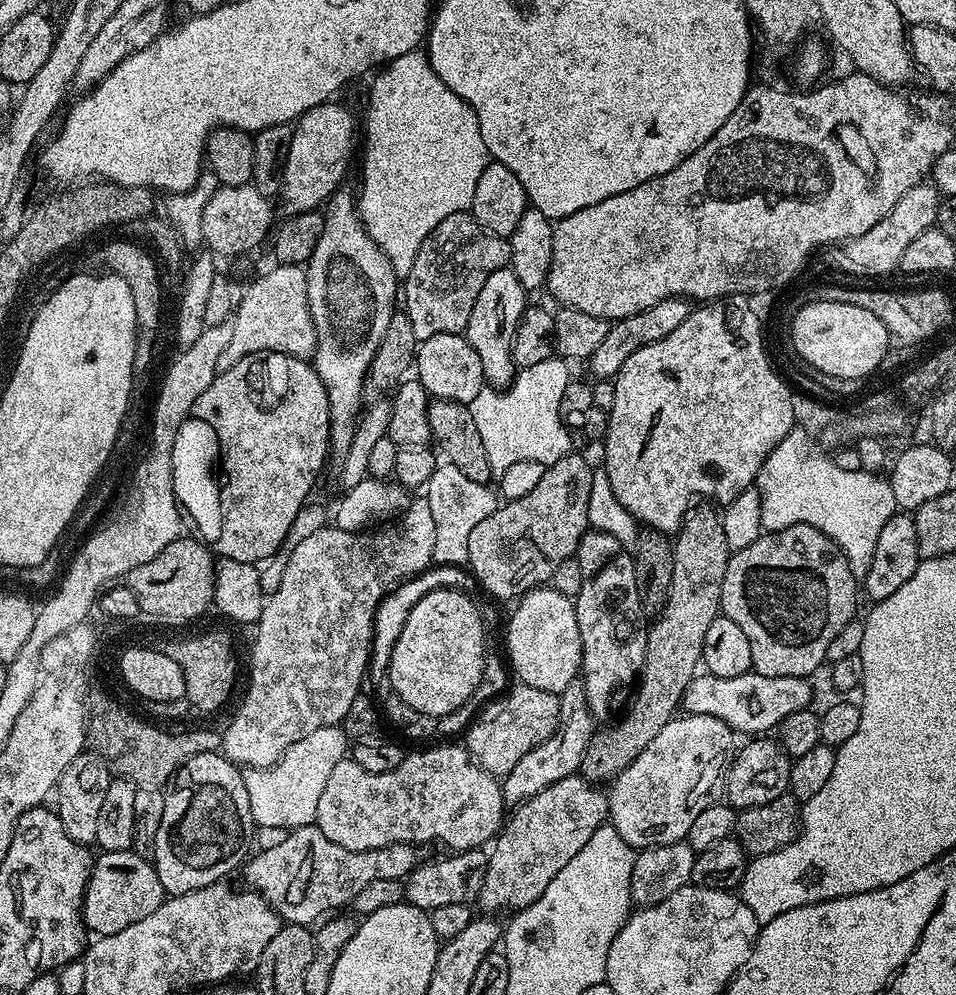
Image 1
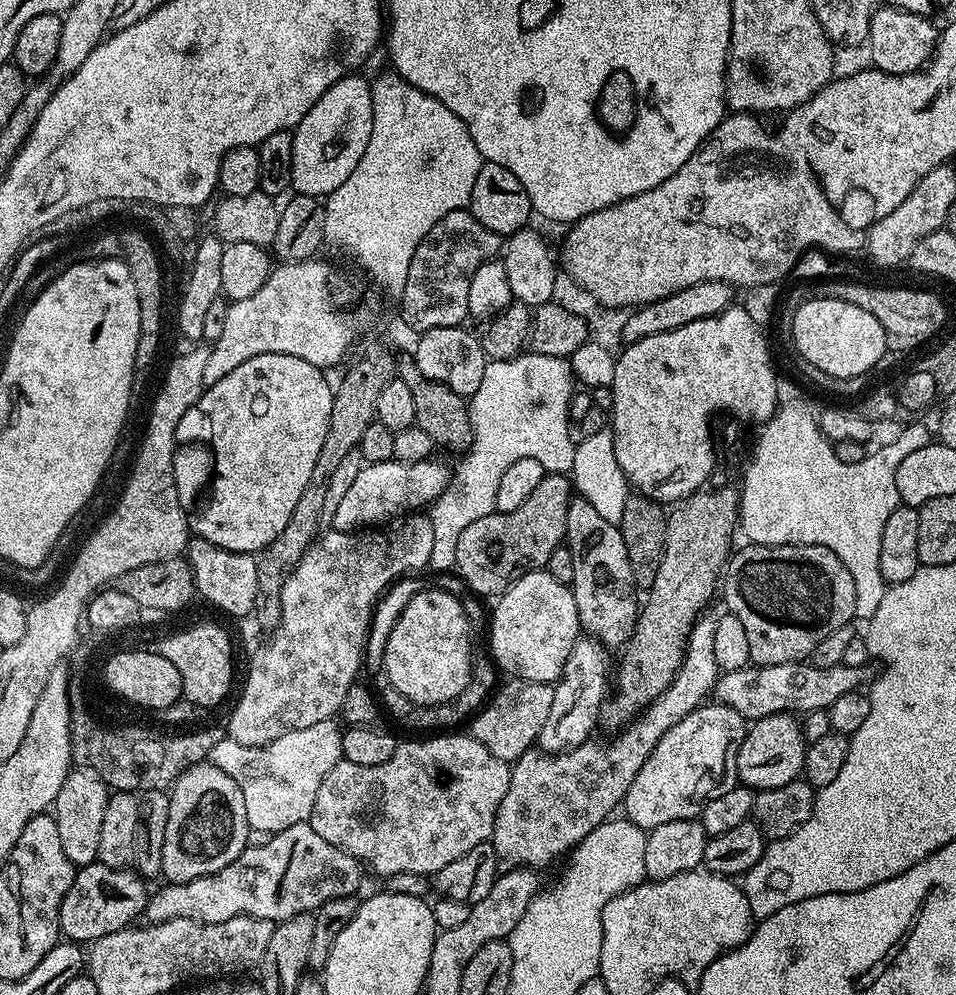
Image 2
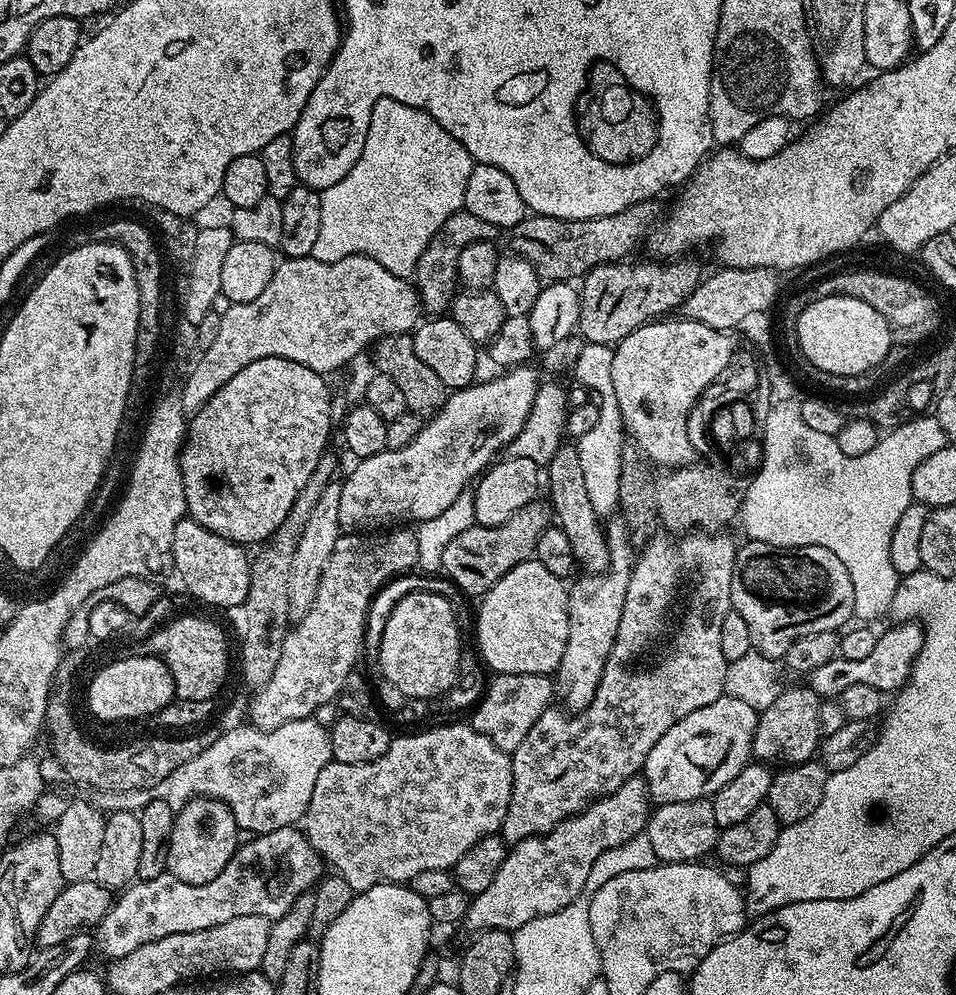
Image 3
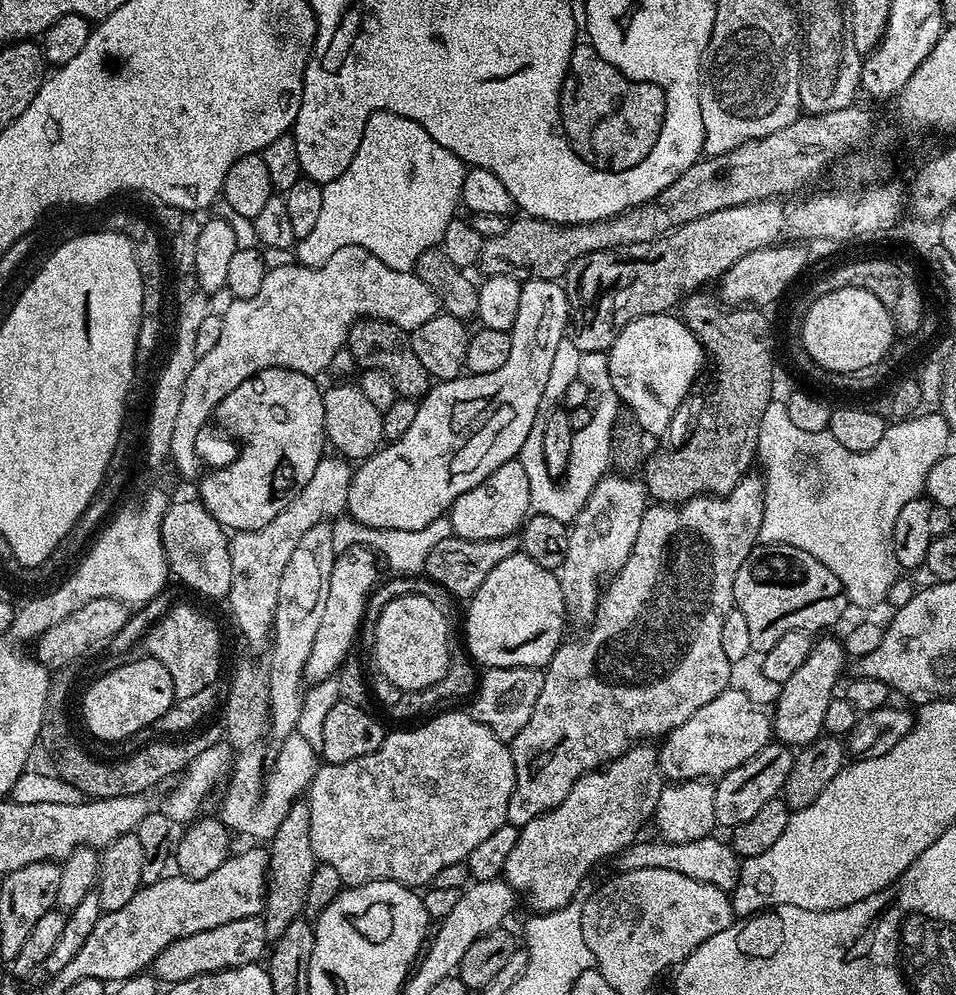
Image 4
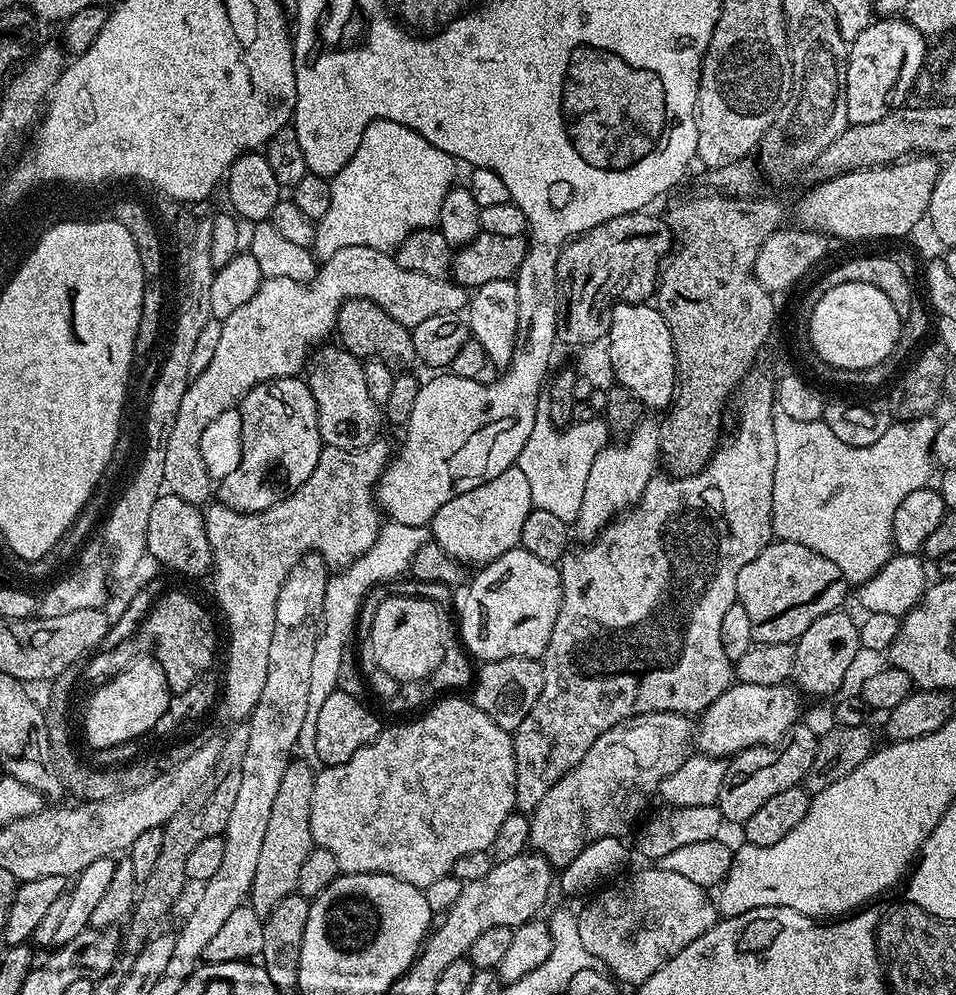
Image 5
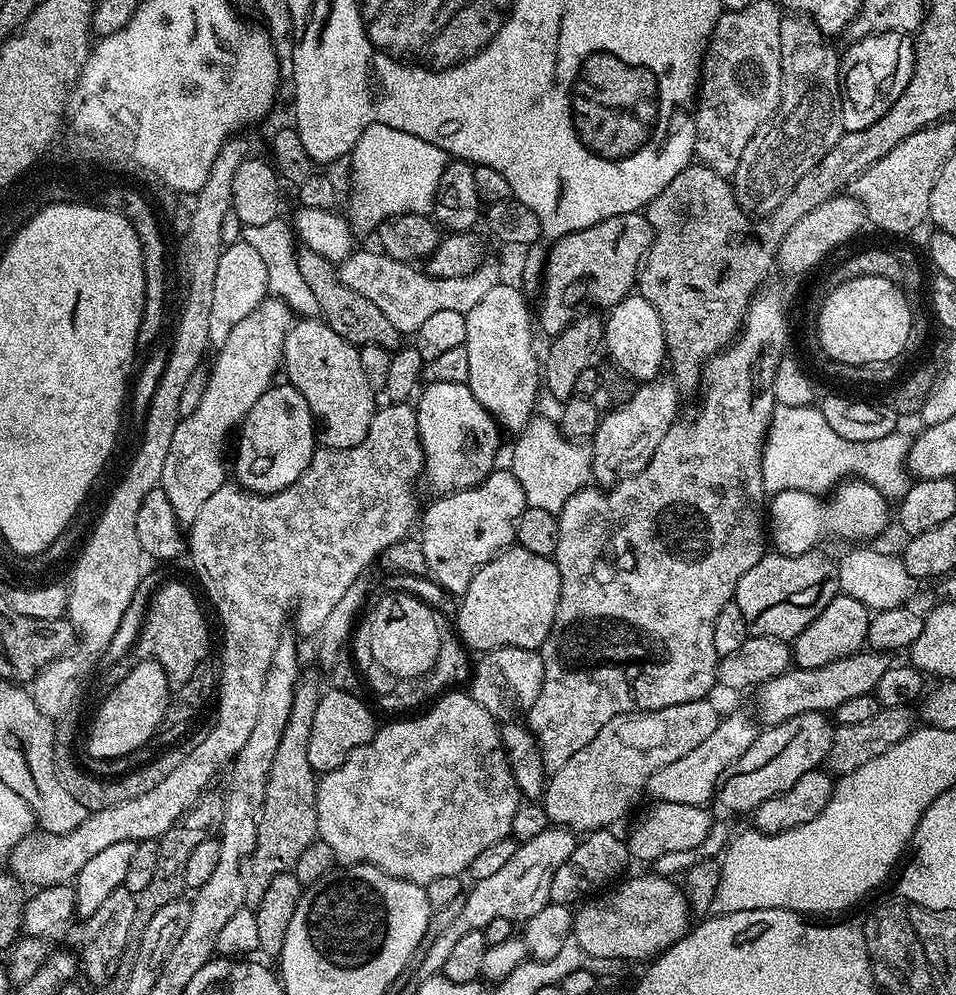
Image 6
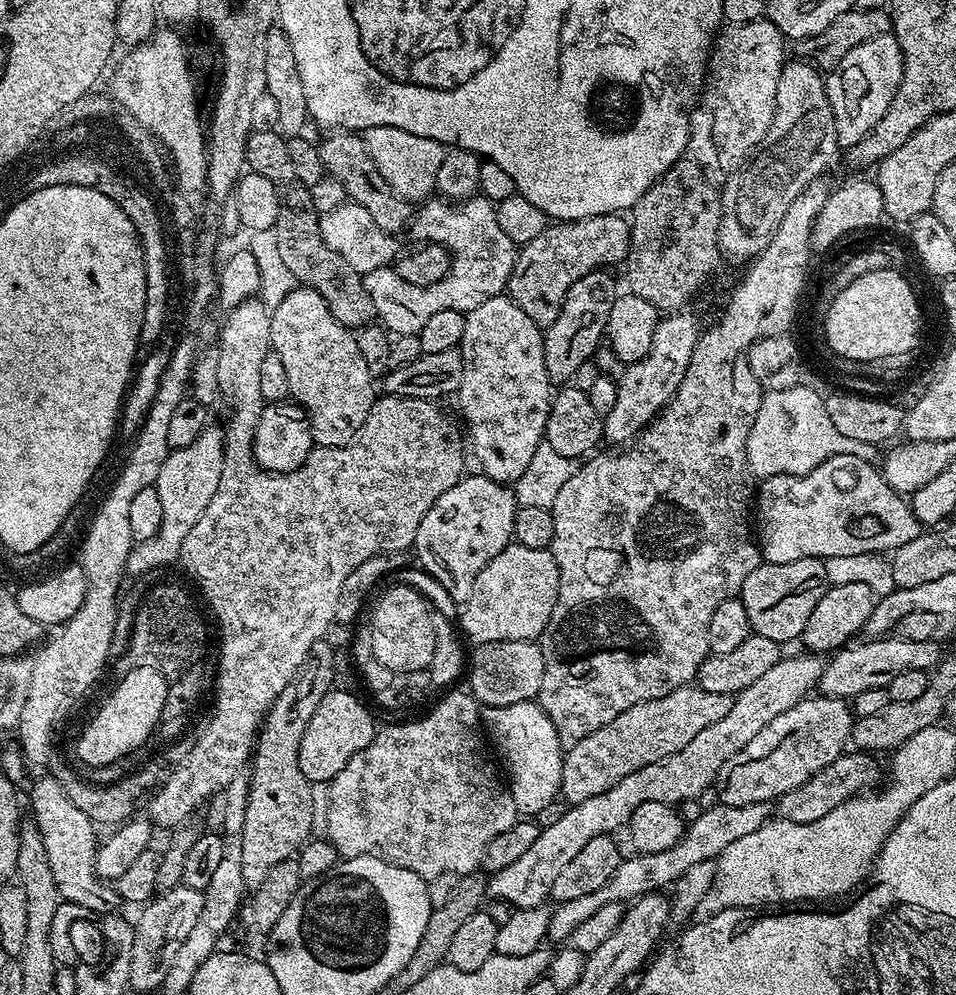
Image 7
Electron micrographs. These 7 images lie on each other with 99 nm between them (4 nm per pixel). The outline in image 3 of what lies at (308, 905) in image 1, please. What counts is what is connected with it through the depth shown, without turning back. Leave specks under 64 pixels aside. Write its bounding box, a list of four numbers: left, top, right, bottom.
[94,826,326,962]

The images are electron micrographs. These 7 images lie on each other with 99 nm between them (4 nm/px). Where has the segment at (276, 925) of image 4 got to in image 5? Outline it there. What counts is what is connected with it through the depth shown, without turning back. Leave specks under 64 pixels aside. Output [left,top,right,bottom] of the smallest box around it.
[250,758,316,918]

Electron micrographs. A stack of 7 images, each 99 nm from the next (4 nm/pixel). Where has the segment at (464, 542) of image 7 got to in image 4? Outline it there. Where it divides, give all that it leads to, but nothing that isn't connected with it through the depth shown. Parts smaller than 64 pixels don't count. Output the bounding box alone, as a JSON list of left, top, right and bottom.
[450,459,534,540]

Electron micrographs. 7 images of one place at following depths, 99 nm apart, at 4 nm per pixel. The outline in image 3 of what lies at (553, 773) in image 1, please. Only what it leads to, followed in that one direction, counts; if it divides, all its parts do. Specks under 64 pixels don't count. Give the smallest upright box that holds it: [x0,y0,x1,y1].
[554,519,634,713]

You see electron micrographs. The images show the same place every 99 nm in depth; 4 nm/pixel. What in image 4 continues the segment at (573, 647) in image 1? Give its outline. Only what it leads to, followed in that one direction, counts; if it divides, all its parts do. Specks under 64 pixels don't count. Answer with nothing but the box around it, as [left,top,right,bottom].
[466,550,565,669]

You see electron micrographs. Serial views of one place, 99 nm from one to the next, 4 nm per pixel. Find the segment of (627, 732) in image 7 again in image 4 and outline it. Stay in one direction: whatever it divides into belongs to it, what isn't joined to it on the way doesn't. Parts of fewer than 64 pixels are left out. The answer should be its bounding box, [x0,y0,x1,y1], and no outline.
[503,742,666,914]

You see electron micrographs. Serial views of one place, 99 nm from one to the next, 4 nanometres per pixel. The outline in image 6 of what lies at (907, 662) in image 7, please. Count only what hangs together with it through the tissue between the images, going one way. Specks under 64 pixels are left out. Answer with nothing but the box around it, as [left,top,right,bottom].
[759,650,890,725]

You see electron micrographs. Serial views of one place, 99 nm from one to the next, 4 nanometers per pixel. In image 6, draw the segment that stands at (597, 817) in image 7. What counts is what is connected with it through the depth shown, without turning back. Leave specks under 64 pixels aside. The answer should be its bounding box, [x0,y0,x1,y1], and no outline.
[419,712,758,978]

